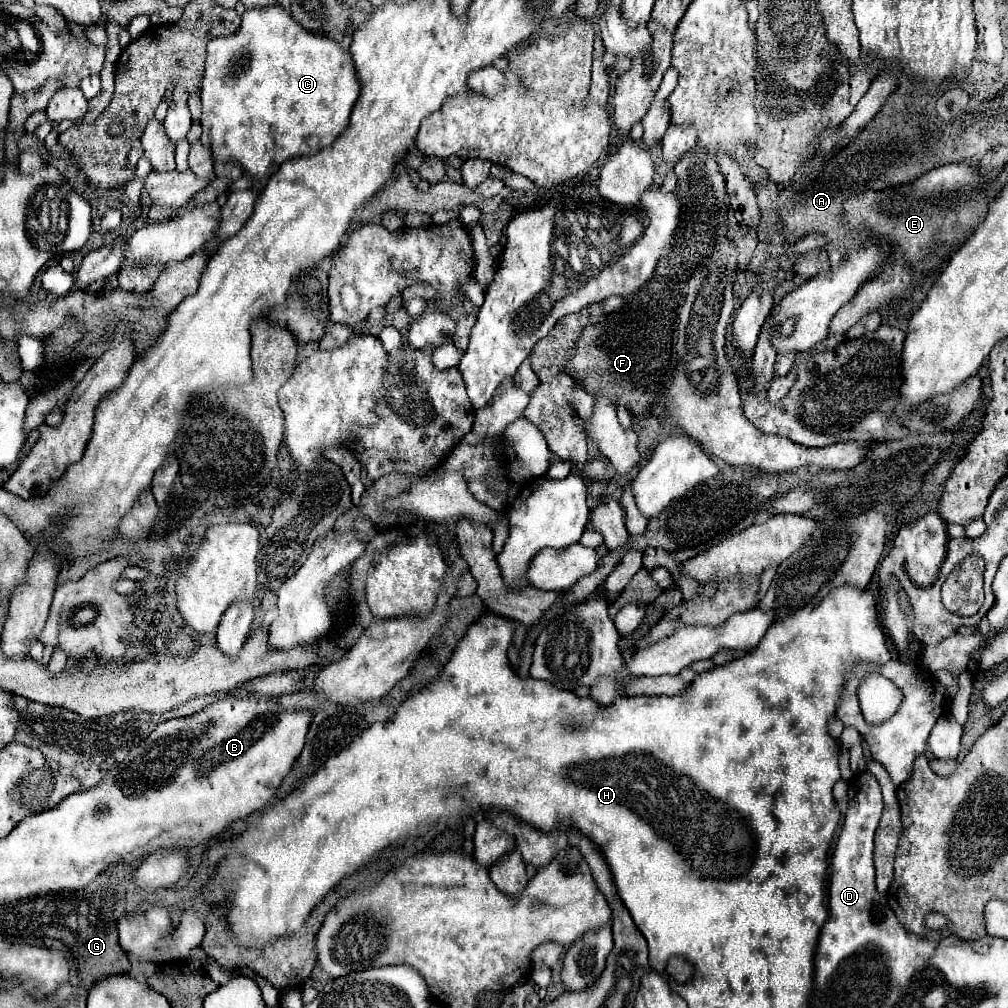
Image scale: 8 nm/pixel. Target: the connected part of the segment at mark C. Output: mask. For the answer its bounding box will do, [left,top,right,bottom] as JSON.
[201,5,361,175]

